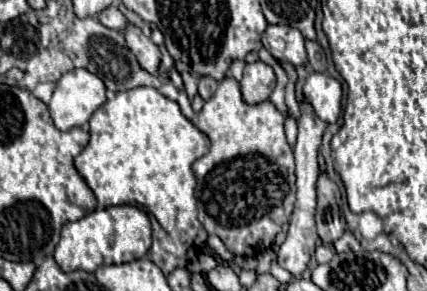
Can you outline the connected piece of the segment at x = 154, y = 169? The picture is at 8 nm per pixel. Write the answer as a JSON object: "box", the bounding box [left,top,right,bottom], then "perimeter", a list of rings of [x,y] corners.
{"box":[74,87,208,253],"perimeter":[[[136,87],[130,91],[111,94],[104,105],[94,111],[94,115],[90,117],[90,143],[74,159],[74,165],[86,179],[88,187],[94,191],[100,209],[110,205],[140,205],[156,215],[158,223],[168,235],[174,235],[190,251],[198,253],[206,243],[206,231],[196,217],[196,177],[192,171],[192,163],[200,159],[208,151],[208,147],[208,135],[196,129],[182,115],[176,101],[166,99],[154,87]]]}

